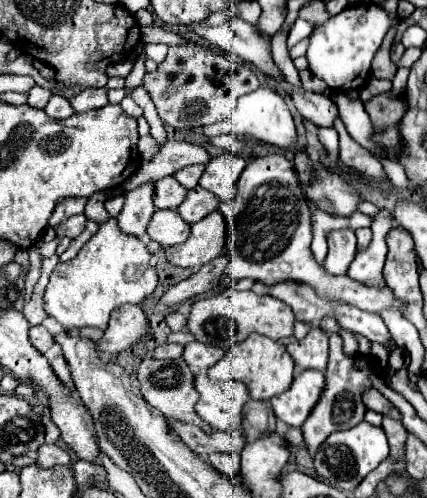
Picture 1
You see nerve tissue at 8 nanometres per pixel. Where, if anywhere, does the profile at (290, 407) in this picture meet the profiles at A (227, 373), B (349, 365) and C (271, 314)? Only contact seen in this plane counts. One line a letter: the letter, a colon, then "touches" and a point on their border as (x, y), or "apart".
A: touches (284, 389)
B: touches (317, 400)
C: apart

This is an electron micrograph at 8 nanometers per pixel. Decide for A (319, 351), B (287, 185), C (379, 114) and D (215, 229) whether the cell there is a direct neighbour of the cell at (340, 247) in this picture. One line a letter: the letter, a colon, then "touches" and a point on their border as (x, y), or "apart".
A: apart
B: touches (331, 274)
C: apart
D: apart

